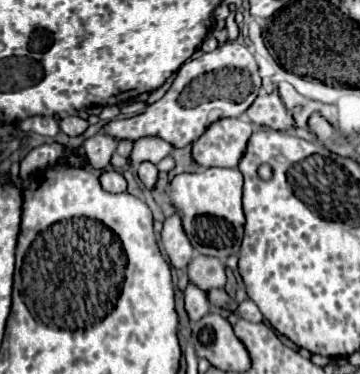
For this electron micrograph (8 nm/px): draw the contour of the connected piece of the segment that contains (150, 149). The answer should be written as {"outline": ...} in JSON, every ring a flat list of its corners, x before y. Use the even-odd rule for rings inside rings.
{"outline":[[150,137,150,139,138,139,138,143,134,143,132,155,130,155,130,163,138,165,138,163,160,163,164,157,168,157,172,153,170,143,158,139,158,137]]}

